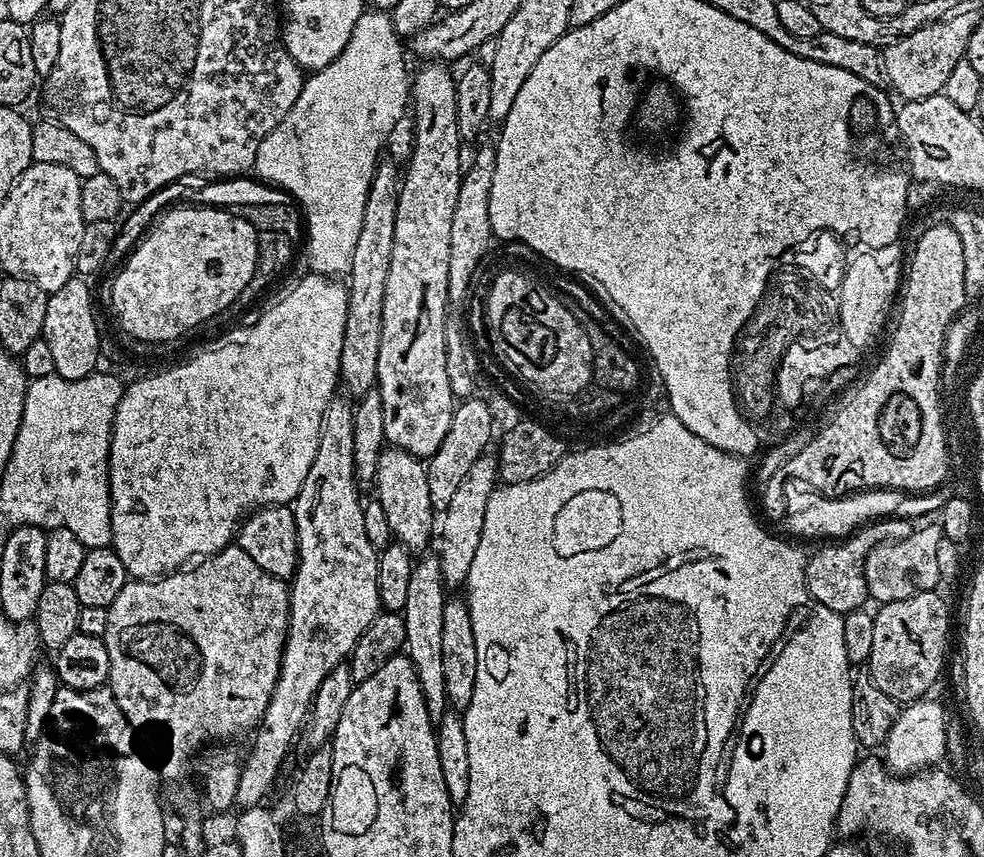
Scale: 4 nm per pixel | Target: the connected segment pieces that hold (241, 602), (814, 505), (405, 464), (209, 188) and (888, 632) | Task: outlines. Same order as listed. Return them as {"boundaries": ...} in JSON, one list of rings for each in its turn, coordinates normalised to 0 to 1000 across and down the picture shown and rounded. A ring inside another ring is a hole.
{"boundaries":[[[[243,637],[227,639],[216,649],[206,650],[186,665],[173,667],[159,676],[131,676],[108,711],[110,720],[106,723],[104,743],[111,764],[109,802],[113,803],[114,812],[135,851],[152,849],[151,852],[160,855],[171,856],[173,865],[182,870],[196,868],[210,859],[232,859],[232,855],[244,854],[244,851],[252,848],[252,845],[260,840],[265,828],[270,828],[278,810],[278,800],[285,785],[285,769],[289,763],[289,747],[293,743],[294,713],[294,683],[282,672],[270,670],[270,665],[266,665],[266,660],[262,660],[262,656],[258,656],[254,646],[250,646],[250,642]]],[[[807,558],[801,559],[800,562],[798,564],[797,569],[798,569],[798,602],[795,608],[795,615],[797,615],[800,621],[798,622],[798,624],[807,630],[812,630],[811,628],[835,628],[834,630],[854,630],[864,625],[867,621],[871,620],[874,615],[877,615],[878,613],[881,613],[882,610],[885,610],[886,608],[889,608],[891,606],[904,604],[910,602],[912,606],[929,607],[935,601],[939,601],[945,597],[952,597],[957,594],[957,592],[954,588],[937,588],[937,583],[934,579],[932,579],[931,576],[921,575],[916,571],[879,571],[876,574],[863,575],[861,579],[842,580],[837,578],[836,575],[826,573],[823,569],[821,562],[817,562],[815,561],[815,559],[807,559]]],[[[391,522],[386,531],[380,561],[381,582],[385,583],[399,627],[416,642],[436,638],[441,625],[441,596],[437,586],[433,541],[430,536],[410,527],[408,523]]],[[[243,205],[235,208],[226,208],[215,210],[206,215],[207,217],[191,217],[188,209],[180,210],[177,215],[172,215],[165,223],[159,224],[152,231],[139,239],[135,247],[126,259],[121,263],[117,278],[117,287],[113,296],[110,298],[110,305],[113,309],[121,309],[127,298],[138,287],[143,278],[149,272],[153,261],[160,256],[160,252],[170,244],[176,236],[185,235],[199,240],[208,242],[227,242],[243,243],[246,239],[287,239],[294,237],[294,229],[288,221],[282,221],[275,216],[269,215],[263,209],[254,205]],[[179,232],[185,233],[179,233]],[[174,233],[179,233],[175,235]]],[[[951,688],[939,690],[929,695],[895,706],[888,716],[888,739],[882,769],[882,788],[892,805],[897,806],[912,820],[927,820],[938,816],[954,791],[959,777],[963,737],[965,735],[965,714],[960,700]]]]}

